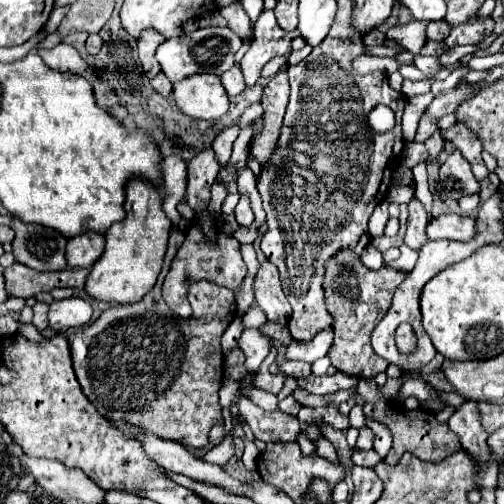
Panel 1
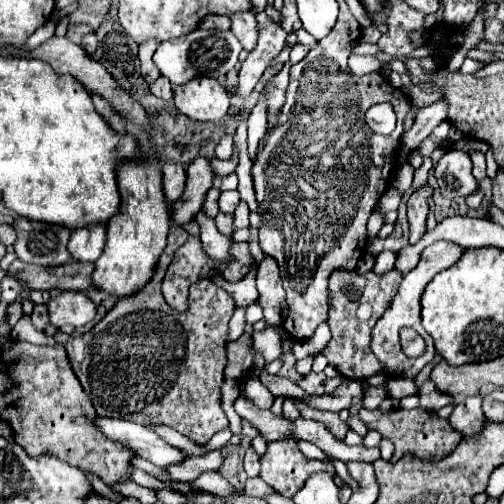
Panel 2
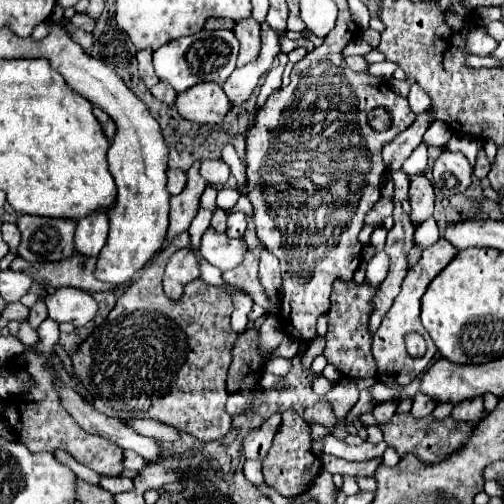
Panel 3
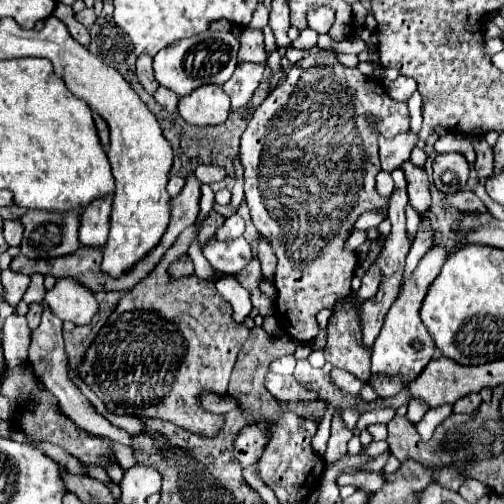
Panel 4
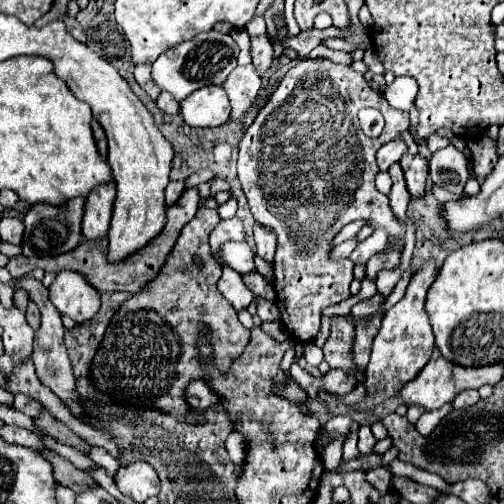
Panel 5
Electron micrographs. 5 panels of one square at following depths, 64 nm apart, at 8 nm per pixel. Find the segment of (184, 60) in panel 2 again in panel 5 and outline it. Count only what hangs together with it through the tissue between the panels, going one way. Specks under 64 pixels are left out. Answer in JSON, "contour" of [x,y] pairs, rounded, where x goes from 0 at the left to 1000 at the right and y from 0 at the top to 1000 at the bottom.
{"contour":[[[429,60],[401,63],[397,71],[385,71],[373,83],[353,87],[349,95],[337,95],[325,103],[306,127],[302,127],[302,159],[310,171],[325,183],[337,183],[353,202],[361,202],[369,190],[377,190],[385,179],[401,171],[429,167],[437,171],[452,147],[468,135],[472,115],[472,91],[452,67],[437,67]]]}

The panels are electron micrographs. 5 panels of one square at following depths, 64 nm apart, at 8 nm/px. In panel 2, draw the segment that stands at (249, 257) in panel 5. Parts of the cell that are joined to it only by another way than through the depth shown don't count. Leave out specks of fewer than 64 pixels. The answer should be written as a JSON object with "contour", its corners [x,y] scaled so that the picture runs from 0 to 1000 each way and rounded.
{"contour":[[[397,419],[387,429],[385,437],[397,444],[399,464],[397,474],[401,492],[413,508],[421,508],[421,516],[433,520],[452,520],[456,516],[456,492],[464,484],[460,470],[450,470],[438,464],[425,442],[425,435],[415,433]]]}

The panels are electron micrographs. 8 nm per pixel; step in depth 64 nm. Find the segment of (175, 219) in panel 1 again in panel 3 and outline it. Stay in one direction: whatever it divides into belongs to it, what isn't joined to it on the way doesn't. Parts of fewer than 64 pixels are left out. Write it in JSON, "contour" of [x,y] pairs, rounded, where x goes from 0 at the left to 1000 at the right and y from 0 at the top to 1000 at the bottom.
{"contour":[[[333,337],[333,381],[341,389],[357,385],[365,369],[369,369],[369,345],[357,337]]]}

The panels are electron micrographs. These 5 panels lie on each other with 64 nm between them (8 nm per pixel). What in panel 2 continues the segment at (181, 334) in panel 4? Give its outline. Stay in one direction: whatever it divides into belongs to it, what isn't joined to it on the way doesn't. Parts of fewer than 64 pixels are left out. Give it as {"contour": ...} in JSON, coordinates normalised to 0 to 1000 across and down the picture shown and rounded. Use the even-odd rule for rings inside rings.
{"contour":[[[433,421],[433,429],[425,433],[433,456],[440,464],[460,464],[460,425],[444,425],[444,421]],[[337,452],[333,484],[310,524],[302,556],[286,563],[278,579],[238,591],[230,607],[206,627],[206,635],[159,667],[167,694],[155,706],[155,718],[139,710],[139,722],[167,778],[183,790],[194,825],[254,829],[274,841],[329,841],[389,881],[409,881],[429,857],[452,849],[452,829],[437,802],[437,766],[444,758],[444,730],[452,718],[452,635],[464,619],[464,595],[448,575],[407,552],[399,554],[399,563],[395,556],[377,567],[373,615],[349,619],[329,603],[317,579],[317,560],[333,520],[341,520],[341,500],[369,476],[373,460],[365,452]]]}

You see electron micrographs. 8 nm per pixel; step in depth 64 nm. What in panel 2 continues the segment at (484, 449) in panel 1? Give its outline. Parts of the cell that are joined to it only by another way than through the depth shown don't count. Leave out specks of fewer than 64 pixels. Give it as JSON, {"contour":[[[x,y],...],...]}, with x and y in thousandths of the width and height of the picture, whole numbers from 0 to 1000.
{"contour":[[[933,786],[913,802],[901,806],[893,821],[893,841],[917,857],[921,865],[948,861],[960,841],[960,817],[956,817],[956,788]]]}

